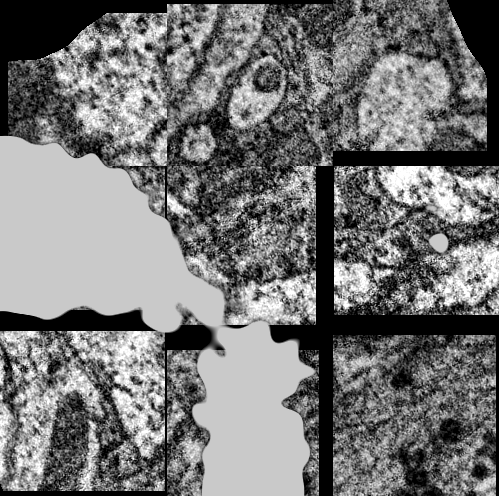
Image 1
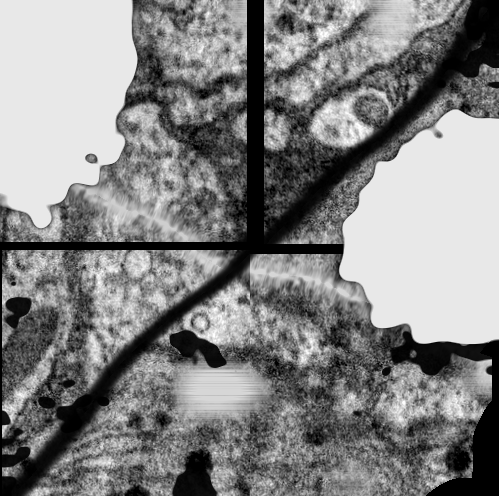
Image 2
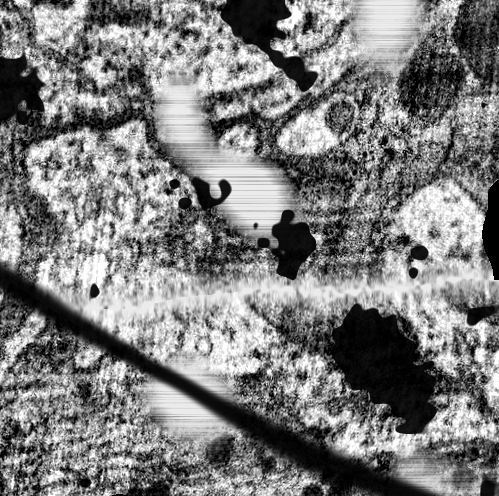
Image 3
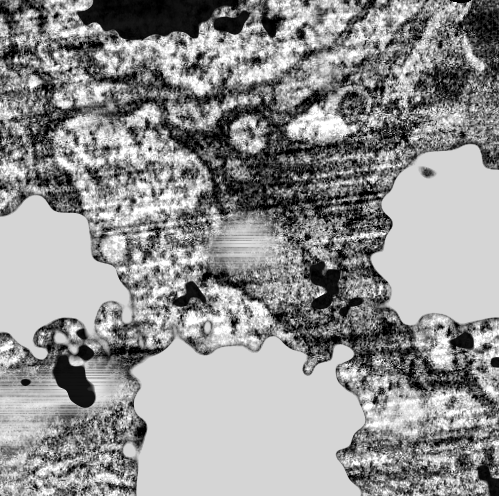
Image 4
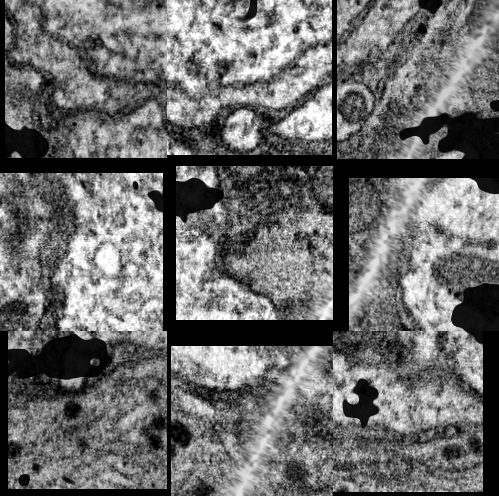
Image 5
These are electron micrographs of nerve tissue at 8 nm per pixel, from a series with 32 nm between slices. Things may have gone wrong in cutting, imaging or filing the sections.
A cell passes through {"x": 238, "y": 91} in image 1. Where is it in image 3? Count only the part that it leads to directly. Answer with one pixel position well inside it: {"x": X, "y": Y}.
{"x": 314, "y": 131}

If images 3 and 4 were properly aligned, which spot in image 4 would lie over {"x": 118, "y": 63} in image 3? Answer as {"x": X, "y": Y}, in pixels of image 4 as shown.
{"x": 132, "y": 51}

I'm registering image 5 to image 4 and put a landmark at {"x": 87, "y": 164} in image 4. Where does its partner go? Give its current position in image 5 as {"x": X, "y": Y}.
{"x": 81, "y": 177}

